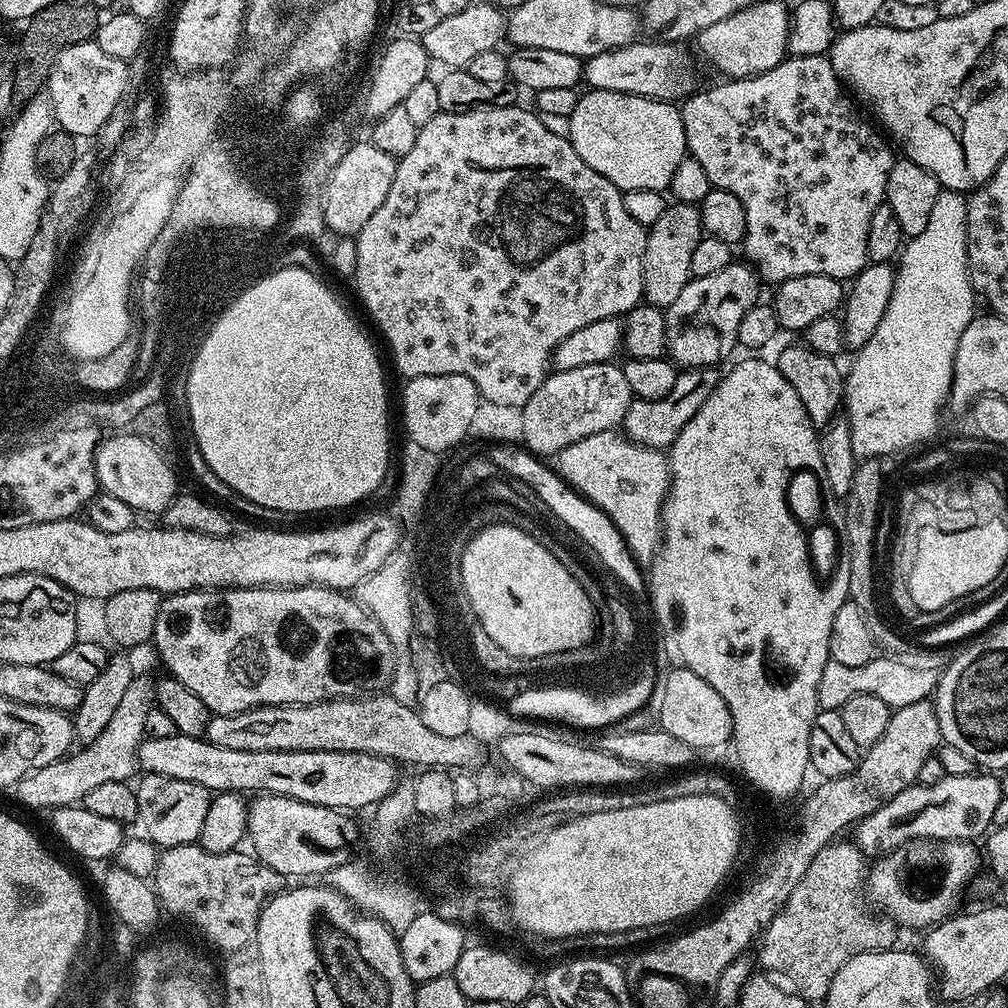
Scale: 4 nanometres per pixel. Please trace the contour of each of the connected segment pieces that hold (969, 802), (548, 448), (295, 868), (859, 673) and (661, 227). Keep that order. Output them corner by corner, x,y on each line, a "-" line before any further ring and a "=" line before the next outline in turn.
988,772
945,775
936,783
917,782
908,786
855,825
855,843
867,857
878,858
895,853
894,850
908,841
968,842
964,840
983,837
991,827
995,807
1003,796
1001,781
992,776
995,775
=
619,363
553,371
523,406
523,447
540,458
555,457
574,442
590,440
599,432
619,429
633,399
630,382
626,382
626,374
=
260,794
256,801
248,804
247,839
252,840
251,851
255,853
261,864
270,866
279,876
308,876
304,878
320,878
335,867
342,866
353,855
352,847
356,844
360,832
356,829
353,818
347,811
339,808
328,808
326,805
312,805
310,802
296,801
292,797
=
889,654
877,655
862,666
845,666
842,662
829,659
823,670
819,698
827,711
837,711
856,695
874,694
874,698
882,698
882,702
886,702
890,710
895,710
929,699
935,693
936,681
939,680
940,674
941,669
932,664
923,668
920,664
907,664
904,658
=
669,203
662,218
658,218
658,222
647,229
647,234
646,254
642,262
644,300
655,308
667,310
674,298
682,294
689,280
693,279
690,258
694,254
694,246
698,246
701,236
705,235
700,209
695,204

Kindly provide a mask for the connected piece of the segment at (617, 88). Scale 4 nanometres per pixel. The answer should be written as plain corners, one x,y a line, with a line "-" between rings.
633,42
594,54
584,60
583,83
589,89
610,90
631,96
649,96
651,100
679,101
693,91
696,76
692,73
692,60
676,42
640,44

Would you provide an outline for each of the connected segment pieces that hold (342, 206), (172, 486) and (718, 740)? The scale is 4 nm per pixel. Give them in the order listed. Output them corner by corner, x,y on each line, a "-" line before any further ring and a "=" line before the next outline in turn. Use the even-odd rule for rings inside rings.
371,142
353,143
349,147
328,179
324,193
324,223
337,232
337,237
355,237
362,226
370,222
374,210
378,210
378,206
386,202
386,194
390,194
397,163
397,157
386,154
386,150
378,150
=
112,434
109,440
101,439
95,452
96,478
99,487
109,492
114,498
122,498
126,506
135,508
137,513
163,513
176,495
176,476
170,465
164,461
159,447
149,444
141,436
127,434
=
676,666
665,680
663,677
658,700
659,698
658,727
666,730
666,734
674,734
674,738
682,738
688,746
697,750
720,748
724,743
732,740
732,715
728,708
716,706
718,690
714,690
710,682
698,678
698,674
694,674
688,668

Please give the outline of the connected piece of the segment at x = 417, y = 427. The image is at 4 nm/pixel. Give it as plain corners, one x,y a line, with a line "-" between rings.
438,374
437,376
413,376
412,387
408,388
407,405
402,413
408,417
412,436
419,445
435,454
443,454
447,448
469,439
470,422
482,397
480,392
462,374

